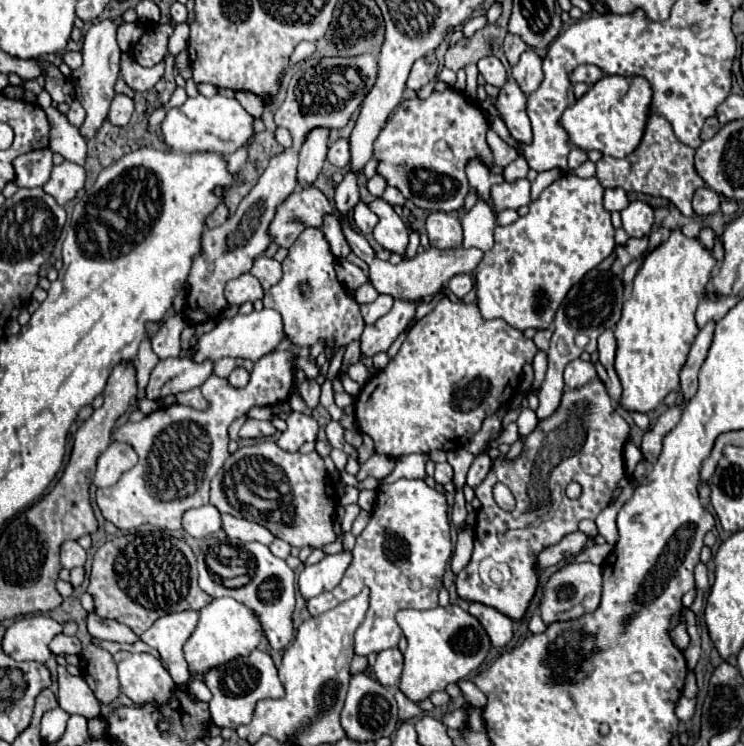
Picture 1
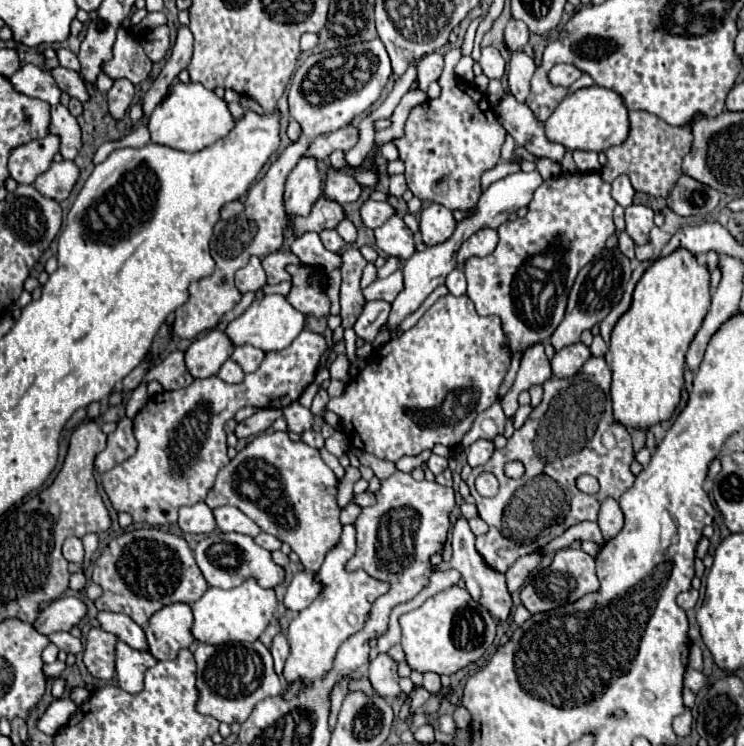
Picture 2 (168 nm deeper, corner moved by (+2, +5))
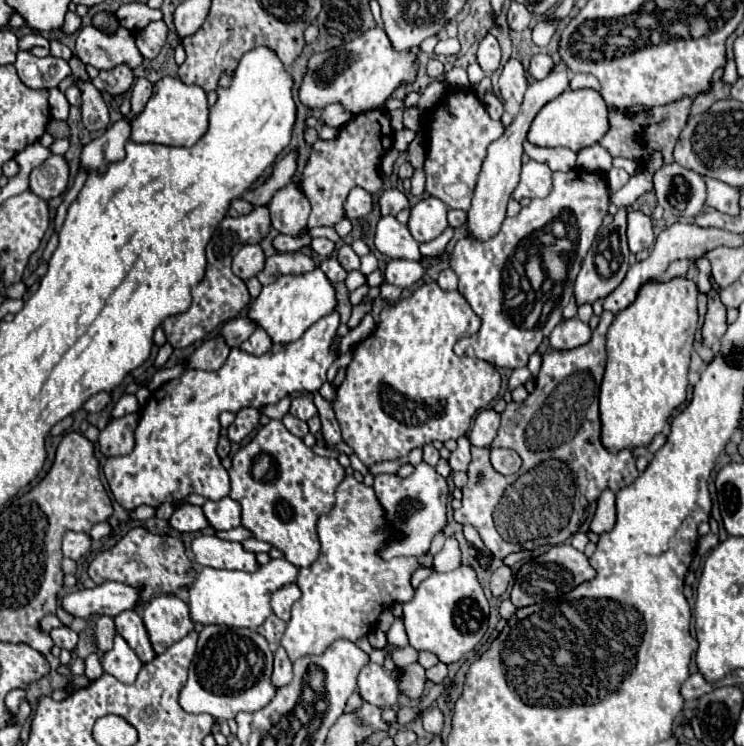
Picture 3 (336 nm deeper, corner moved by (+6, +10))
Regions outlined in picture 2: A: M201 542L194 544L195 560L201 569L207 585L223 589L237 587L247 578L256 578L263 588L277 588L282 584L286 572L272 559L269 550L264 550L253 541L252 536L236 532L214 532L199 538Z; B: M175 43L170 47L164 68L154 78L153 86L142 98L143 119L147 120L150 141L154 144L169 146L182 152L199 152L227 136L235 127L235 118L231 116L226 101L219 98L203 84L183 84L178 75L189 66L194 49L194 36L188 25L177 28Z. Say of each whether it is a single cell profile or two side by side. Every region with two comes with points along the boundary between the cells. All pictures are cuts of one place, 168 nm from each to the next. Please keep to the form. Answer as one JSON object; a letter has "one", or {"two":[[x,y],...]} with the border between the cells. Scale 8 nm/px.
{"A":"one","B":{"two":[[177,80],[152,109],[152,112],[146,119]]}}

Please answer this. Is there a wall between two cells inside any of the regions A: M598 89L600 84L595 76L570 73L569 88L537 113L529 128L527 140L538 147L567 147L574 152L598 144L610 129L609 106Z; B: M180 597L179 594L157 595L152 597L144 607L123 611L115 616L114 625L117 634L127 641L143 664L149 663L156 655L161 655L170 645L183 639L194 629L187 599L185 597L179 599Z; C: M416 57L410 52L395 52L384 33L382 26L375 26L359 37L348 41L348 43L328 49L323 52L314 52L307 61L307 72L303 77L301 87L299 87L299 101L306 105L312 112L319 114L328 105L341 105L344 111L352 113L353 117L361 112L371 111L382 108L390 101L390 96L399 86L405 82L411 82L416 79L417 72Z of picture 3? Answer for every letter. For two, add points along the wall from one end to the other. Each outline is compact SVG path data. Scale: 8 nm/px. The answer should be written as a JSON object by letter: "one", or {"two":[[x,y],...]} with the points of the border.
{"A":{"two":[[569,88],[590,87],[597,90]]},"B":{"two":[[139,609],[139,615],[148,639],[156,654]]},"C":"one"}

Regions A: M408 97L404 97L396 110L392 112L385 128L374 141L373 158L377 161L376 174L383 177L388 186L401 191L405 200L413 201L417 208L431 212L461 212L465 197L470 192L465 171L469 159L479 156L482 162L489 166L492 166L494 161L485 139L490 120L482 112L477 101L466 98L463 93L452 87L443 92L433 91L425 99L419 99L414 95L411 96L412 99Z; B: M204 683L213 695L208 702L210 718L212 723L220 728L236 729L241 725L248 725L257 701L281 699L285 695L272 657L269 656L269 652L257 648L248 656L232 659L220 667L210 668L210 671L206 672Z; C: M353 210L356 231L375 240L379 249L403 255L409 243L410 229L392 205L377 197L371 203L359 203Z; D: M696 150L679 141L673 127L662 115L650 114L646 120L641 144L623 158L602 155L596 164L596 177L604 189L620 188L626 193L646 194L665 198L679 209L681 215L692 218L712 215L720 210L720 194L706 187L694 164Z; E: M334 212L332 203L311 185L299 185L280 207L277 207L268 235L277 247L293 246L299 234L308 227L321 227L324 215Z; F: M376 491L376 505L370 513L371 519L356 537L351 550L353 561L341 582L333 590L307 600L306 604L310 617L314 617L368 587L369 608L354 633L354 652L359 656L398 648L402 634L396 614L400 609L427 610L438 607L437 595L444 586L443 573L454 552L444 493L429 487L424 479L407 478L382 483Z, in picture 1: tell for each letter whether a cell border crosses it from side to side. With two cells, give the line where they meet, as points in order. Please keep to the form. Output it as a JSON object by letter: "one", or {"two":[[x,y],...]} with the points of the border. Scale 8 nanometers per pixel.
{"A":"one","B":"one","C":{"two":[[367,204],[366,206],[377,217],[376,224],[370,234],[371,236]]},"D":{"two":[[705,186],[701,186],[692,196],[691,205],[696,215]]},"E":"one","F":"one"}

